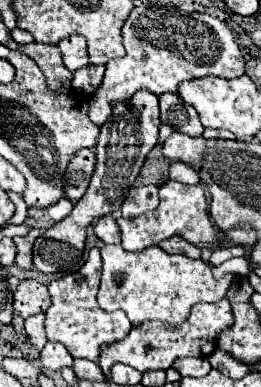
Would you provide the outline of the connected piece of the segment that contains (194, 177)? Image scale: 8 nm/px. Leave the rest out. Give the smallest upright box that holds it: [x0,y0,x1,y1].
[169,161,199,185]

